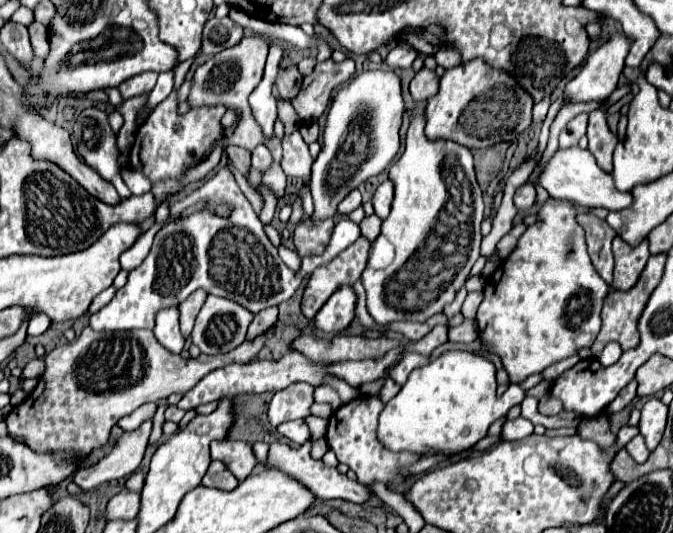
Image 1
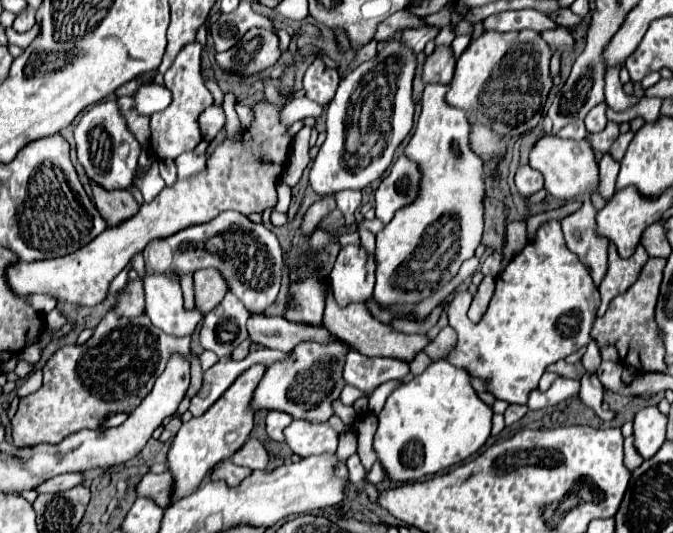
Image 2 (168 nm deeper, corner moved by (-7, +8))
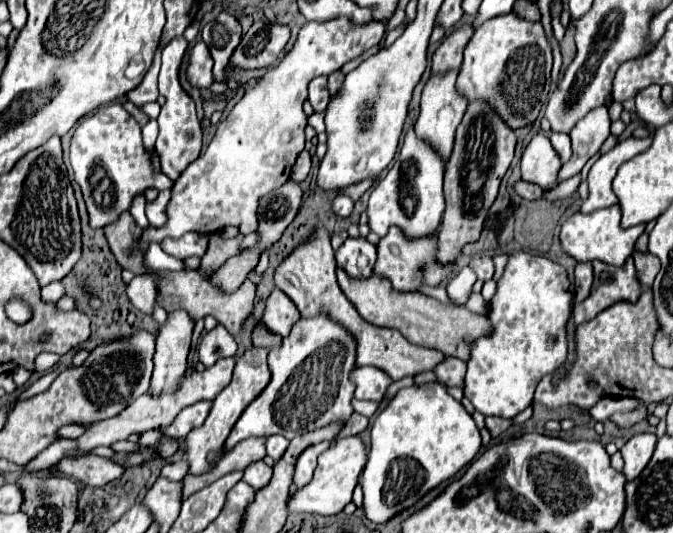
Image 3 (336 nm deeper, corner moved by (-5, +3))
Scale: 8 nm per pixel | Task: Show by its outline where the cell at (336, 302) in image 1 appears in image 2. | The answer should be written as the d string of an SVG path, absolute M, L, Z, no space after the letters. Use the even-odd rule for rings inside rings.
M363 245L341 247L329 275L337 303L365 303L371 299L375 285L375 267L375 257L367 253Z

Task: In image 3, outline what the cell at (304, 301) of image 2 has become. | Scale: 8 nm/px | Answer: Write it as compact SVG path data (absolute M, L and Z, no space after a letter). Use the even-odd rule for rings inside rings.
M273 290L267 306L265 306L265 314L261 318L261 322L275 334L289 334L289 326L293 326L293 322L297 322L297 318L301 318L297 306L293 306L293 300L281 292L281 290Z

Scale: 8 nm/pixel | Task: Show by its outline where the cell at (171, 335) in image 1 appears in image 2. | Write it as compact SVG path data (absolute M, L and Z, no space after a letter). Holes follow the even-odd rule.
M143 255L133 257L133 267L143 281L145 291L145 315L155 327L169 335L191 335L197 323L204 318L200 311L185 311L179 281L167 275L149 275L145 271Z

